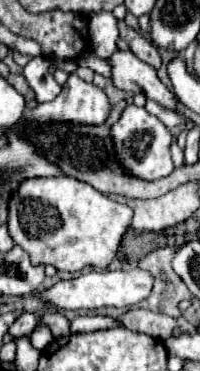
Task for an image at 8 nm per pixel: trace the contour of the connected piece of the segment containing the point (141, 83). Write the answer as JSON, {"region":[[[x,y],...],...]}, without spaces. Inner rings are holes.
{"region":[[[115,51],[109,57],[113,65],[115,87],[129,93],[143,93],[147,99],[157,101],[161,107],[179,113],[179,99],[171,89],[157,77],[157,71],[145,61],[137,59],[131,51]]]}

